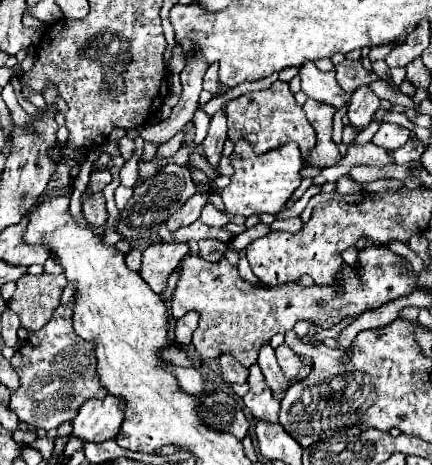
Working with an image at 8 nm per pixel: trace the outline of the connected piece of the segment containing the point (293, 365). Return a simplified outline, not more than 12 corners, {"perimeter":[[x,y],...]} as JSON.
{"perimeter":[[286,344],[276,348],[278,364],[288,380],[296,378],[304,362]]}

